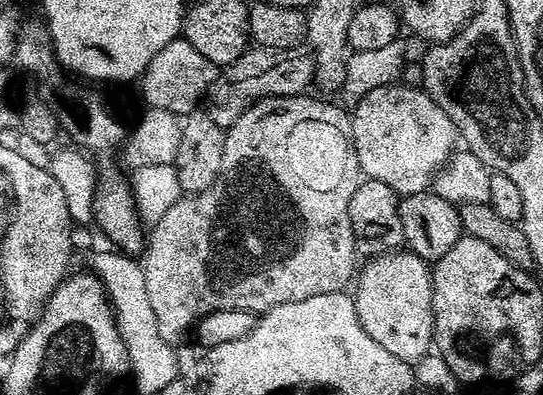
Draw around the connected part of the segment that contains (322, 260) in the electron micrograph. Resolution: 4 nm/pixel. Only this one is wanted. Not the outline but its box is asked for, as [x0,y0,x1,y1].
[144,93,360,344]

